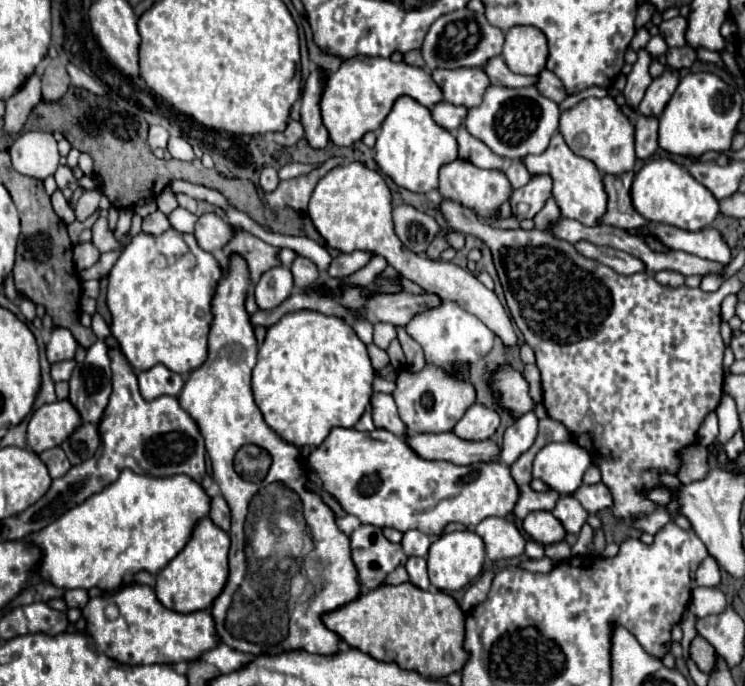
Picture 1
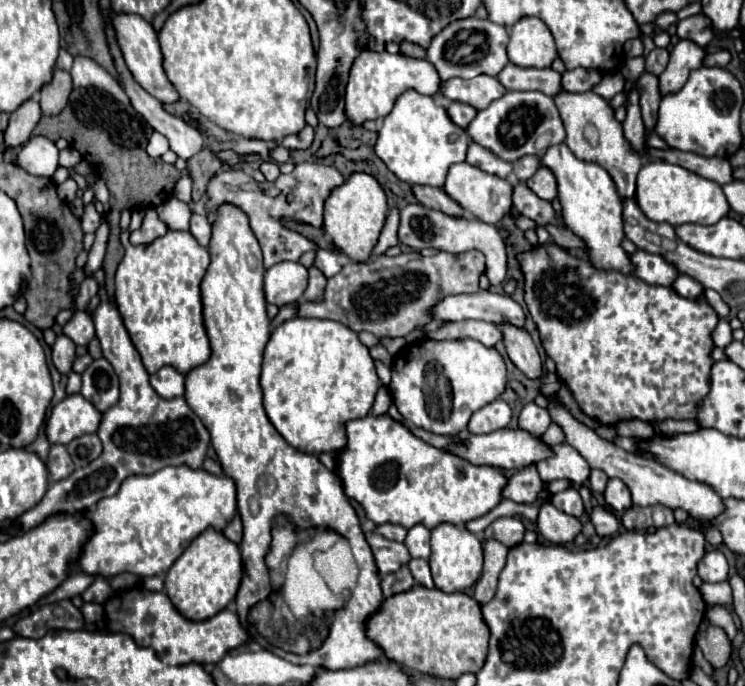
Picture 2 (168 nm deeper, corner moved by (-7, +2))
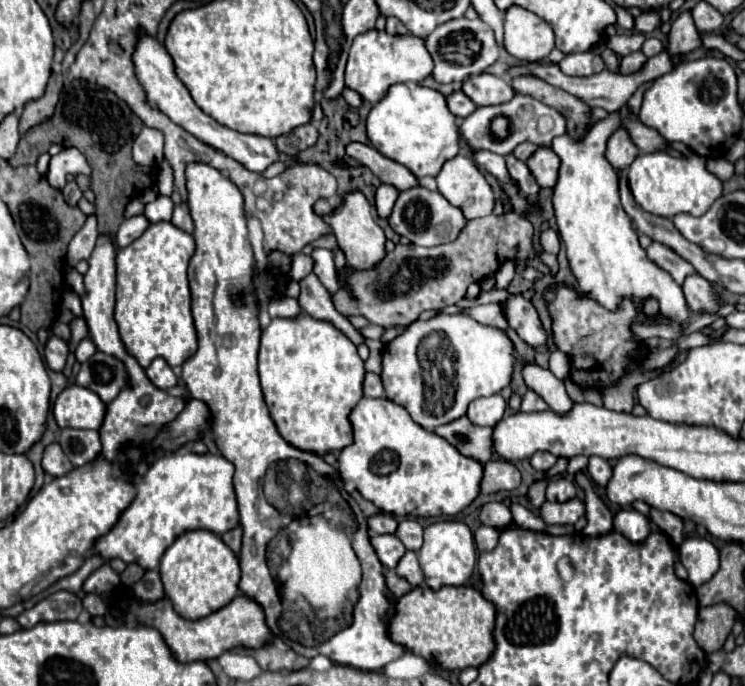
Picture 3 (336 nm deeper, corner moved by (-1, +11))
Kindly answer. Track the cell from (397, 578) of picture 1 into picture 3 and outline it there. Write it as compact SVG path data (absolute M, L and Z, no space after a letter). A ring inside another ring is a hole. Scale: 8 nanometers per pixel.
M386 570L386 584L388 584L388 588L392 590L392 594L396 598L400 598L400 596L404 596L404 594L408 594L412 590L412 586L404 578L396 576L394 570Z

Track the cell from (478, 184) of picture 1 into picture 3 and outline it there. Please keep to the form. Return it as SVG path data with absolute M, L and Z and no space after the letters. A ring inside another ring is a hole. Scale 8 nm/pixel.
M464 156L448 160L436 176L438 192L456 208L462 210L466 220L492 214L494 192L486 178L478 172L474 162Z

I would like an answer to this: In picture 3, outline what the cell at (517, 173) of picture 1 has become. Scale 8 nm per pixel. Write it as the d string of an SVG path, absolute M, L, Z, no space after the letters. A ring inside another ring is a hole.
M522 142L522 144L520 144L516 150L514 150L514 156L516 156L518 160L524 160L524 162L526 162L526 160L528 160L528 158L530 158L530 156L536 152L536 148L538 148L536 144Z

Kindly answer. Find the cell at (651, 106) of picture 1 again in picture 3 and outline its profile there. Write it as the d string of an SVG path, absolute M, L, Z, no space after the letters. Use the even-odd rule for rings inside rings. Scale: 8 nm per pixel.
M686 10L672 22L666 50L670 54L688 54L688 52L692 52L692 50L696 50L700 46L702 46L700 44L700 34L698 34L698 30L694 26L690 10Z

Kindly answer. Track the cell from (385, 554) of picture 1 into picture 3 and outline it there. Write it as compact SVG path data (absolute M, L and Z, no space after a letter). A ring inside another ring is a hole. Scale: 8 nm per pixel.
M374 534L374 536L372 536L372 546L374 546L380 562L382 562L388 570L394 570L396 564L400 562L400 558L402 558L404 552L406 552L404 544L402 544L396 536L392 536L392 534L380 534L380 536Z

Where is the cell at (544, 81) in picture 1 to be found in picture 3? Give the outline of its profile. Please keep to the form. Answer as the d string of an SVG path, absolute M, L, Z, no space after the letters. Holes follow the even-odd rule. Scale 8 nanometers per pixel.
M592 52L568 54L558 66L566 76L590 76L590 74L602 72L606 68L602 58L598 54L592 54Z

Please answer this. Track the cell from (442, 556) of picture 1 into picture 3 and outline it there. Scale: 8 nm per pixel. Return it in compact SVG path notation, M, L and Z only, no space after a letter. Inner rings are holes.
M436 522L424 528L424 544L418 552L418 560L424 572L424 584L432 590L442 586L462 586L474 572L476 546L470 528L464 522Z

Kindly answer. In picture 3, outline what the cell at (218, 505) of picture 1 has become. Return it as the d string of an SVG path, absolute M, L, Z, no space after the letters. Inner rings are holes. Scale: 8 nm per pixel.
M238 526L238 528L230 530L230 532L226 532L226 534L222 536L222 540L224 540L224 544L226 544L234 554L238 554L240 548L242 548L242 528Z

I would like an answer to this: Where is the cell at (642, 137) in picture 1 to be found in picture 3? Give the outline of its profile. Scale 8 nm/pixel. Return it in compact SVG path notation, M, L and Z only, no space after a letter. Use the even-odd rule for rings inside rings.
M642 50L638 52L632 52L628 56L622 56L620 60L620 72L622 74L632 74L632 72L638 72L646 62L646 56L642 54Z

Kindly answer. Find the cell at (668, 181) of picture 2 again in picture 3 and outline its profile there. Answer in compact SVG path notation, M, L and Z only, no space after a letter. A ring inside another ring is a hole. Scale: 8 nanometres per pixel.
M666 152L640 154L628 168L628 184L642 210L662 218L672 218L680 212L702 216L722 196L722 182L706 170L706 160L696 154L688 158L676 158Z

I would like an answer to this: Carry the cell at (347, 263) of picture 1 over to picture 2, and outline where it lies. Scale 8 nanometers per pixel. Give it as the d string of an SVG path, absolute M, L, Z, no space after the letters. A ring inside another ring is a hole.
M390 209L388 217L386 217L386 225L384 225L384 229L382 229L382 235L380 235L376 247L372 249L372 255L374 255L374 257L384 255L384 251L386 251L388 247L398 245L398 235L396 235L396 231L398 231L398 209Z

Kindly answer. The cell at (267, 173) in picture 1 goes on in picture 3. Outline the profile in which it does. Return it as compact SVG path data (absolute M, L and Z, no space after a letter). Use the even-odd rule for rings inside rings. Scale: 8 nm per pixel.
M142 34L140 40L138 40L138 46L136 46L136 52L134 52L132 60L134 60L134 66L136 66L136 76L138 76L140 84L144 86L144 90L148 94L148 102L152 106L156 106L158 110L162 110L172 122L182 126L186 132L190 132L192 136L196 136L204 144L214 146L216 150L220 150L226 156L234 158L236 162L240 162L250 172L264 172L272 162L276 162L280 158L280 154L276 150L276 144L270 138L254 136L254 134L240 134L236 130L230 130L230 128L218 124L208 114L204 114L196 106L196 102L192 100L188 88L176 76L174 62L172 62L170 54L166 52L166 48L162 44L158 44L158 40Z

